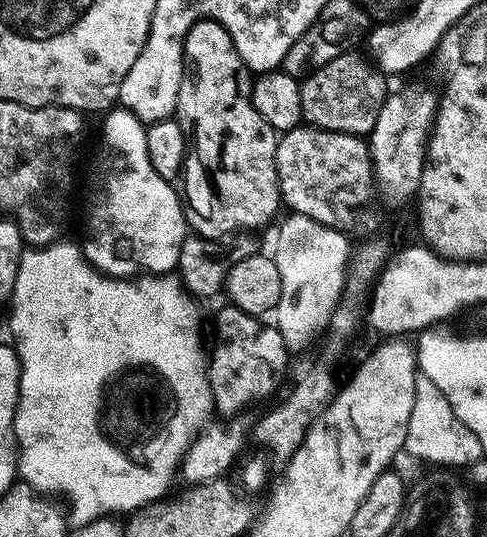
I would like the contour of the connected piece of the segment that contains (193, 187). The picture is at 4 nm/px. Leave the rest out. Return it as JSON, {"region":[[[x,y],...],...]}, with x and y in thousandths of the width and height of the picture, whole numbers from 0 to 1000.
{"region":[[[429,34],[396,45],[378,69],[378,145],[357,218],[386,259],[374,369],[384,389],[411,404],[396,404],[390,421],[415,443],[452,447],[468,439],[460,436],[526,432],[517,428],[546,419],[579,391],[565,313],[571,246],[522,201],[517,147],[456,45]]]}

